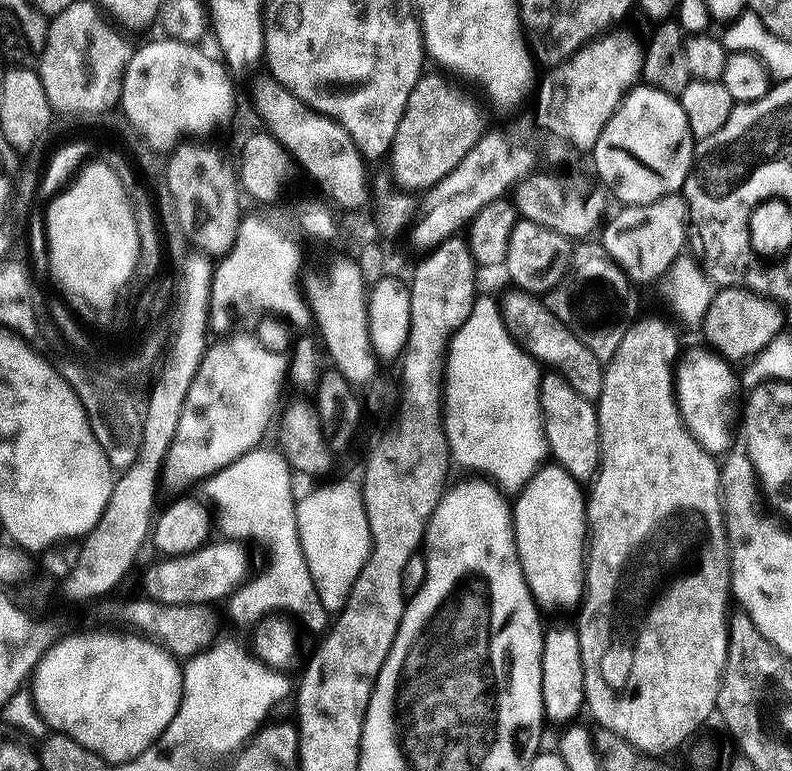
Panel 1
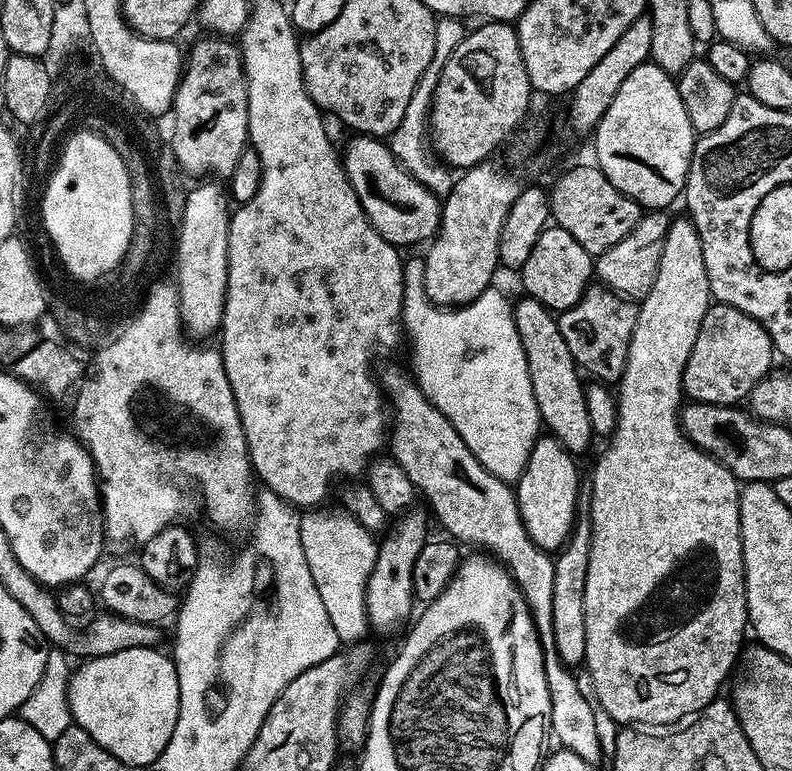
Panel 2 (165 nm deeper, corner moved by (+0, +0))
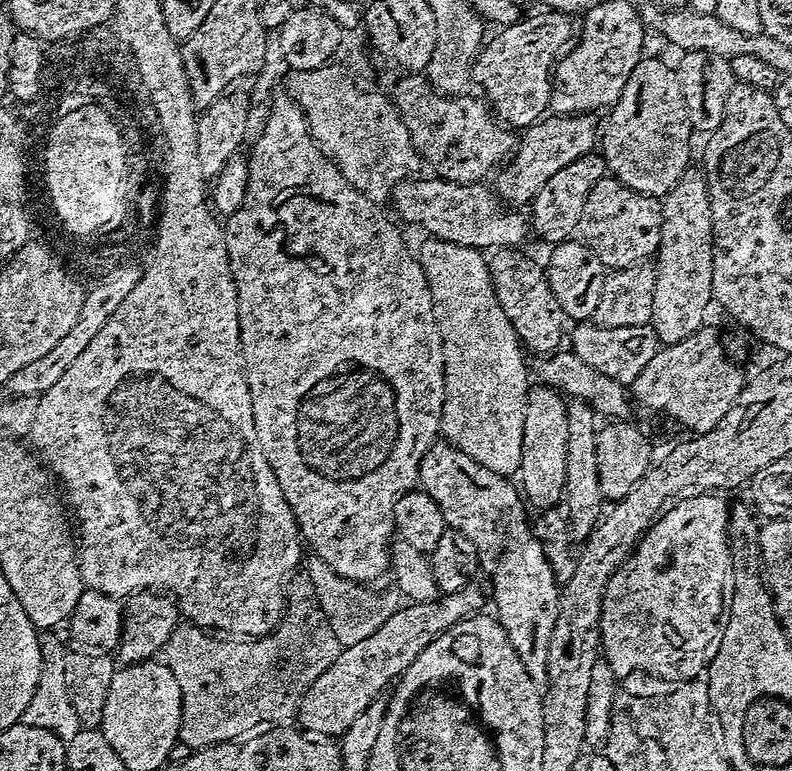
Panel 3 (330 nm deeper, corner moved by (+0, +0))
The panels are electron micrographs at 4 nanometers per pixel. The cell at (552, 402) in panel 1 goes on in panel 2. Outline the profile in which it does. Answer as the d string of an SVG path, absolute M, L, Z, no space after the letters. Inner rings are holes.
M531 298L523 299L515 301L512 317L522 350L526 354L530 386L534 390L534 402L538 402L540 407L543 427L556 437L567 452L579 454L594 441L585 381L580 381L581 373L575 358L570 354L570 346L566 346L566 338L562 338L557 317L545 304Z

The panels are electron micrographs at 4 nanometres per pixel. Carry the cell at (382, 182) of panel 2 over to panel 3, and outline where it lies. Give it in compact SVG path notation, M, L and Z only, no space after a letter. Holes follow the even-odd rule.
M404 178L395 185L391 191L391 199L396 200L395 215L401 221L405 220L408 224L417 224L420 228L428 231L429 237L446 242L454 242L458 246L470 246L481 250L500 250L506 248L519 249L520 243L527 236L530 236L530 220L523 211L509 206L496 195L491 187L487 188L487 183L479 184L454 184L449 180L431 178L432 180L412 180L416 178Z

